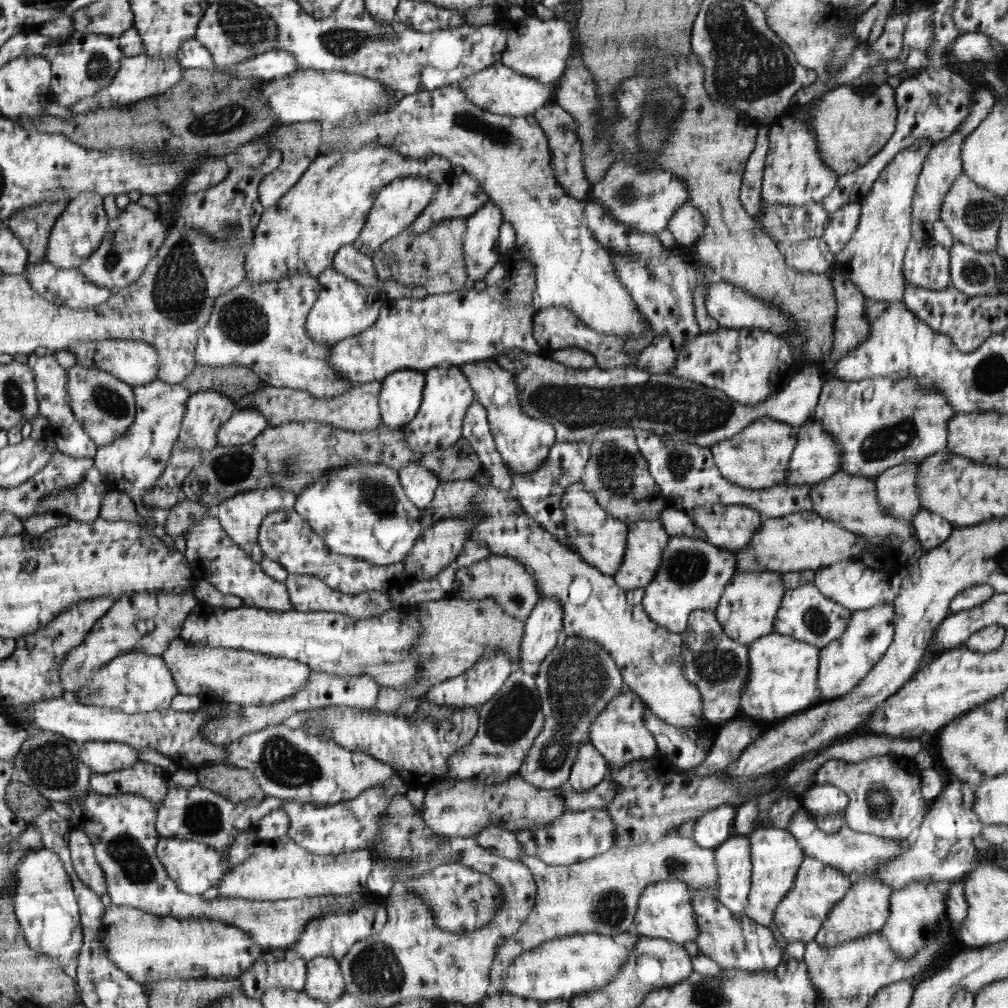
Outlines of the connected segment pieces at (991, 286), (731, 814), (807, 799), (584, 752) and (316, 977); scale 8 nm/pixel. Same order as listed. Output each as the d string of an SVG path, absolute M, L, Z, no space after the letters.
M953 242L952 248L949 249L949 255L951 287L966 293L970 297L1004 294L1005 291L1001 288L1004 280L999 279L1003 278L1005 272L1002 261L991 258L988 253L980 252L960 242Z
M723 805L702 816L695 822L693 840L701 848L715 850L717 847L721 847L722 842L734 834L735 810L735 806Z
M812 784L800 799L801 806L816 816L841 817L849 804L847 795L832 784Z
M590 742L582 743L568 782L574 792L584 792L601 784L606 779L608 770L608 761L602 752Z
M317 957L307 961L305 988L311 997L324 1001L328 1006L346 992L345 974L339 961L332 957Z

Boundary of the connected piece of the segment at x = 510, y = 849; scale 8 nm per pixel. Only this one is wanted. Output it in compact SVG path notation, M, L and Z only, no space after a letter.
M488 827L473 836L483 848L488 848L498 856L518 860L518 855L526 854L524 844L517 840L517 834L502 827Z

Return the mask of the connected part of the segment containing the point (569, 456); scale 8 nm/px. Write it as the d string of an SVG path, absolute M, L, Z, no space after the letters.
M589 440L578 443L557 442L549 452L549 458L536 471L532 471L532 475L526 475L526 477L516 475L516 473L512 473L512 469L508 468L510 476L512 476L513 493L520 500L524 512L528 513L538 524L542 524L542 527L556 535L556 539L560 543L568 545L569 550L576 550L576 548L570 544L570 538L564 530L566 524L562 522L562 519L566 519L566 514L562 512L561 496L566 494L566 488L570 485L583 482L582 475L585 474L586 463L589 462L589 458Z

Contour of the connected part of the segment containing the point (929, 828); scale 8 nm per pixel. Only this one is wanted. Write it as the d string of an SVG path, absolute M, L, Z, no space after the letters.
M951 777L949 782L945 784L942 793L930 805L928 813L924 816L909 844L909 848L907 848L907 852L901 852L900 855L880 863L878 872L870 875L878 876L880 882L888 884L892 891L900 890L900 888L904 888L910 882L928 882L928 884L934 882L940 888L940 892L946 893L946 884L951 885L956 880L963 879L974 868L972 860L974 860L974 852L977 849L972 844L972 839L981 835L983 824L973 812L973 795L973 789L968 784L961 782L956 777Z

